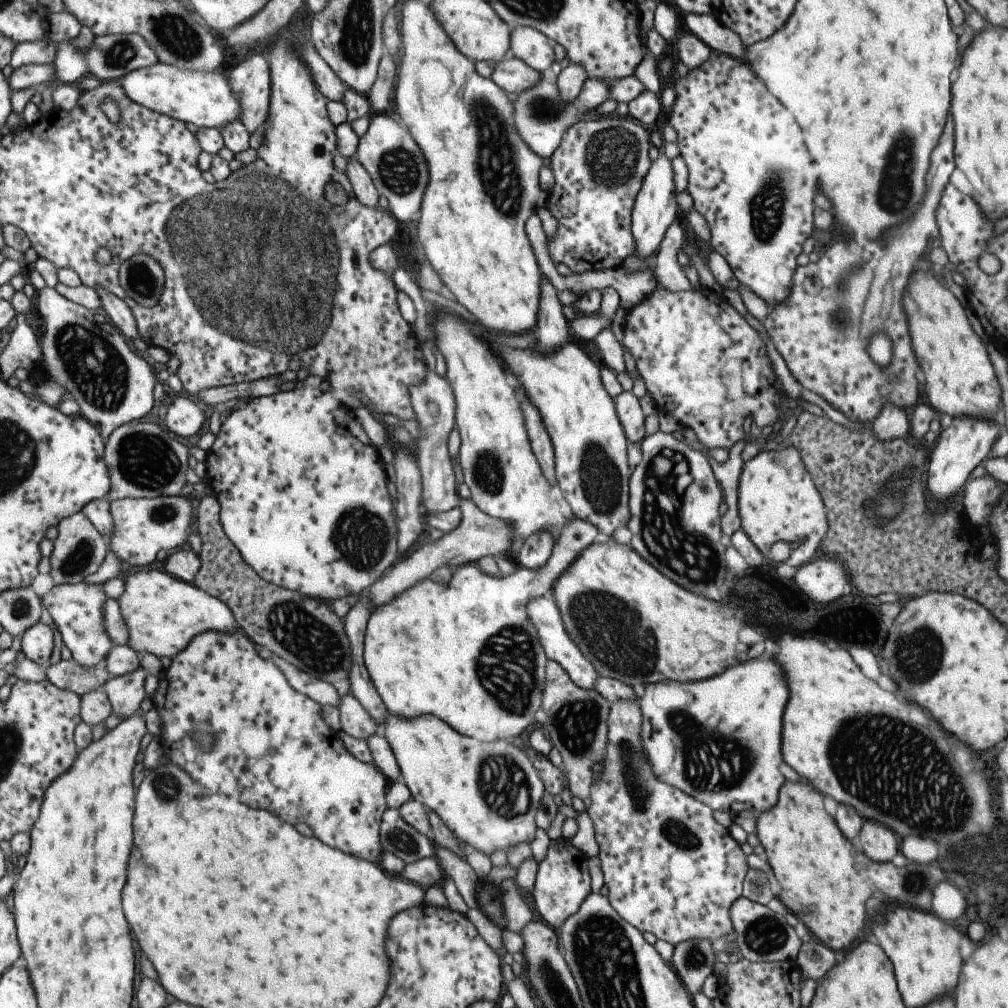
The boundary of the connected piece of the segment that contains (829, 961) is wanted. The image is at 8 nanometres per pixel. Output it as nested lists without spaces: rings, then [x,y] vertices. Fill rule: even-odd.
[[[811,938],[807,944],[800,944],[795,964],[802,978],[810,978],[817,982],[837,964],[837,958],[831,950]]]

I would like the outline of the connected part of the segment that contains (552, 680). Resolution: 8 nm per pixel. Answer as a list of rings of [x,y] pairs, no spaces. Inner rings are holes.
[[[547,660],[544,669],[544,692],[541,709],[549,715],[549,722],[546,722],[544,726],[549,731],[548,740],[561,755],[562,764],[560,768],[563,770],[567,780],[566,786],[572,795],[581,798],[587,810],[591,806],[589,788],[592,784],[593,768],[604,758],[606,743],[608,742],[606,738],[606,721],[610,710],[610,703],[606,702],[596,691],[583,691],[579,689],[571,682],[557,662]]]

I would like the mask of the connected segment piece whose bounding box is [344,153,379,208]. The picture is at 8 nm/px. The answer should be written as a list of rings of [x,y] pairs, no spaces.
[[[352,154],[346,159],[345,175],[352,187],[354,198],[361,204],[369,207],[377,206],[377,198],[379,194],[373,187],[372,181],[369,179],[367,172],[358,162],[356,154]]]

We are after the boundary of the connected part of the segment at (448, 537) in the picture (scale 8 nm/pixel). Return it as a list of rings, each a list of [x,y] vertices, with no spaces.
[[[470,498],[461,499],[457,508],[460,513],[460,522],[454,530],[444,533],[439,540],[431,544],[417,548],[411,556],[407,556],[401,562],[395,562],[387,572],[384,572],[374,584],[365,590],[371,612],[389,604],[406,589],[426,580],[440,567],[457,568],[468,563],[475,564],[483,556],[503,557],[506,552],[511,552],[512,529],[508,523],[485,515]]]

